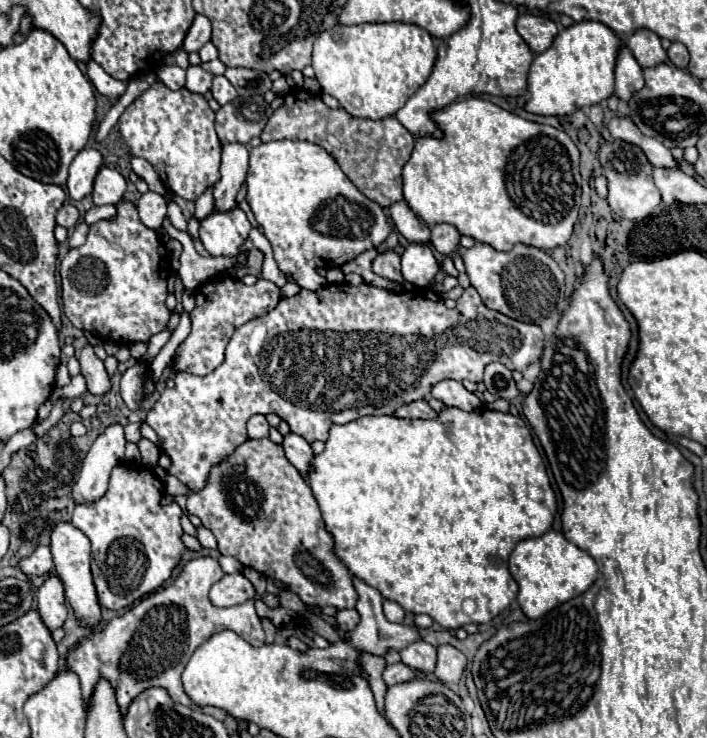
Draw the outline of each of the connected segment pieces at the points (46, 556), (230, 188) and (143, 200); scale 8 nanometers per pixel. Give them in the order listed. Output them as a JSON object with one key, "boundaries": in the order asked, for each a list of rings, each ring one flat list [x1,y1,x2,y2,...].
{"boundaries":[[[37,546,31,556,21,558,19,570,27,576,49,574,53,570,53,558,51,558,51,552,49,552,49,546]],[[225,144,221,156,221,178,213,186,215,210,227,212,235,208,235,196,245,182,249,166,249,148,245,144]],[[145,192,139,200,137,200,137,210,139,210,139,218,147,228,159,230,161,222,167,214,167,202,163,200,163,196,155,194,155,192]]]}

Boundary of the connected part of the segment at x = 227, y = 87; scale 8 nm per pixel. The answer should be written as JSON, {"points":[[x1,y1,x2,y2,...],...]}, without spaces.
{"points":[[213,76,213,86,211,86,213,98,219,104,227,104,237,96,237,90,231,86,231,82,225,76]]}

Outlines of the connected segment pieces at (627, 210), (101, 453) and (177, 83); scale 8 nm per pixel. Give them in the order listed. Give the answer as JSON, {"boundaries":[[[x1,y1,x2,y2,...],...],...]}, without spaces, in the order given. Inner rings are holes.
{"boundaries":[[[623,140,605,142,599,148,599,162,603,166,603,176,607,178,607,188,609,188,607,202,615,214,629,220,643,220,645,216,651,214,653,208,661,204,661,194,651,178,653,166,643,154,643,150,639,150,639,146]],[[111,424,91,444,77,484,73,486,73,498,77,504,93,502,107,492,109,474,115,466,123,464,125,436,121,424]],[[161,66,157,76,171,90,179,90,185,86,185,70,181,70,179,66]]]}

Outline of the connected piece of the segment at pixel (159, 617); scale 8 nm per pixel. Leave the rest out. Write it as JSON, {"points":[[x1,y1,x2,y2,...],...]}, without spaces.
{"points":[[193,558,183,566,181,574,171,586,151,592,123,616,113,618,103,630,93,632,89,638,81,638,79,646,67,652,67,668,71,668,81,678,83,698,87,700,97,680,105,676,117,692,117,702,123,714,127,712,131,700,141,690,151,686,165,688,179,704,195,706,183,692,181,672,203,640,215,632,233,630,253,646,263,646,265,642,261,620,253,602,231,608,217,608,211,604,209,590,223,576,225,572,215,558]]}

